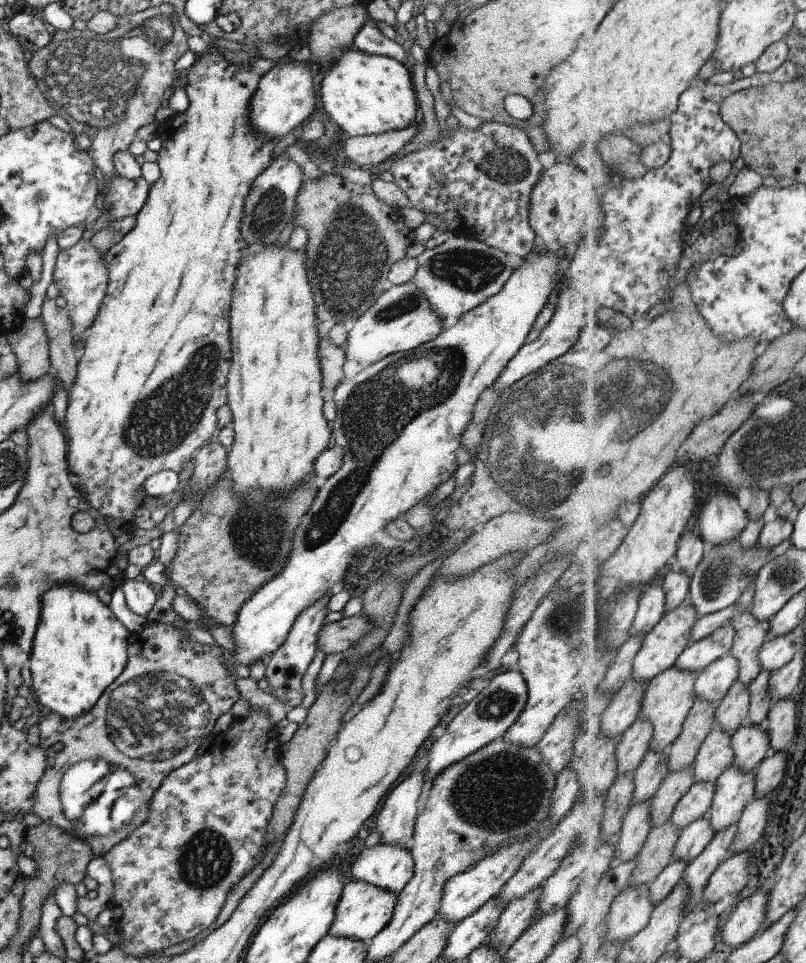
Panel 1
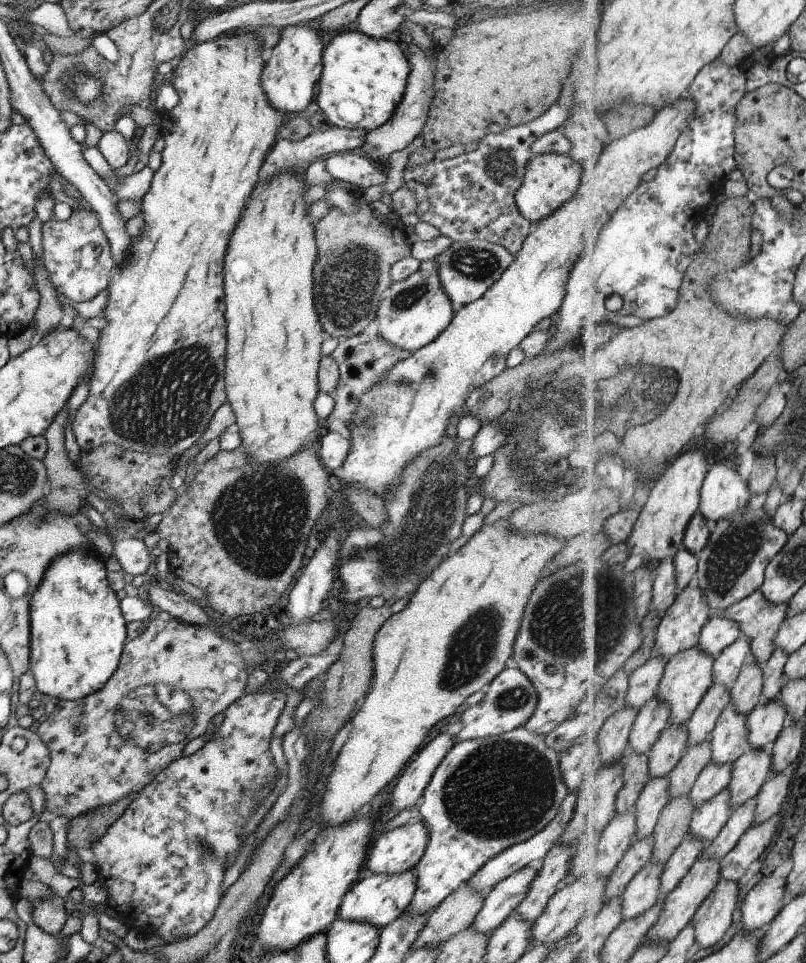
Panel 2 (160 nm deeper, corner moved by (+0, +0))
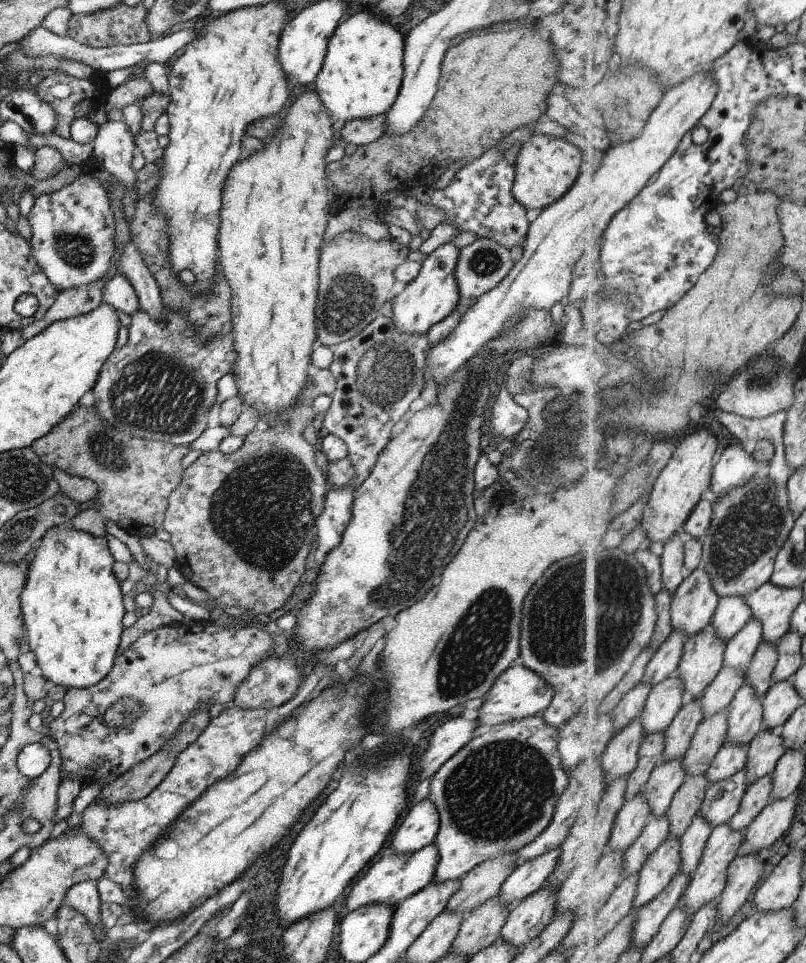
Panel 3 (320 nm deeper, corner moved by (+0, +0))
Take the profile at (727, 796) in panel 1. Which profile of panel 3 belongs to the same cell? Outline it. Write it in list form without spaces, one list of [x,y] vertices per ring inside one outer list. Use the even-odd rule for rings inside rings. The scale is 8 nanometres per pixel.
[[[764,730],[751,742],[747,758],[747,784],[774,774],[779,760],[786,754],[780,730]]]

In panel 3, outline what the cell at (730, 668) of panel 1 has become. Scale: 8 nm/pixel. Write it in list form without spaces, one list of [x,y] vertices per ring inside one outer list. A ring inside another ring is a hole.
[[[752,620],[727,644],[724,655],[724,666],[733,668],[745,668],[751,665],[757,648],[763,642],[763,624]]]

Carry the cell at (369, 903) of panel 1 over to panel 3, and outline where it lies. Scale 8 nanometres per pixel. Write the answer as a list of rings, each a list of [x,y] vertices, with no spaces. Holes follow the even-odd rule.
[[[433,843],[413,854],[393,854],[390,850],[385,851],[377,862],[373,862],[367,868],[365,874],[360,874],[360,878],[353,882],[344,902],[347,911],[357,910],[365,904],[383,904],[387,908],[396,907],[401,901],[431,883],[435,864],[437,864],[437,848],[433,846]]]

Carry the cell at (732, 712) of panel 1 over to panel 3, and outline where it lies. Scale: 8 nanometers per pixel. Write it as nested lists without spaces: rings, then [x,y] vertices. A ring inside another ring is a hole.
[[[763,641],[753,656],[745,674],[746,684],[751,684],[759,698],[764,699],[774,684],[773,670],[779,660],[776,644]]]

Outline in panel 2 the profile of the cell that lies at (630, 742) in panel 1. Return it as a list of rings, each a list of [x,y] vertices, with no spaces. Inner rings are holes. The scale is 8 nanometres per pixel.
[[[654,697],[639,711],[631,730],[629,748],[639,754],[649,753],[670,725],[669,720],[671,720],[671,706]]]

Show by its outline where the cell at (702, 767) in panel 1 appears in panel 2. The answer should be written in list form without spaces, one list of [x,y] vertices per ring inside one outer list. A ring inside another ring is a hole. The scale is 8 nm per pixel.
[[[733,703],[725,708],[711,735],[713,764],[734,764],[751,749],[749,742],[748,716],[737,712]]]

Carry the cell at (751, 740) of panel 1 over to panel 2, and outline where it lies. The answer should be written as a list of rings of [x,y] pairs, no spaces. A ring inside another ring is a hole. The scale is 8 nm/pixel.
[[[780,698],[762,702],[748,715],[749,742],[752,748],[770,749],[789,722],[789,714]]]

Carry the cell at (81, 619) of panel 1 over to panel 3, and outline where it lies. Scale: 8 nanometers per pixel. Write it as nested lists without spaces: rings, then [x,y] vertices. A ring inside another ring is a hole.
[[[70,525],[49,528],[30,553],[24,585],[19,594],[25,647],[37,662],[36,670],[47,682],[66,689],[83,689],[103,680],[113,667],[125,613],[120,584],[112,574],[113,558],[102,535],[74,530]]]

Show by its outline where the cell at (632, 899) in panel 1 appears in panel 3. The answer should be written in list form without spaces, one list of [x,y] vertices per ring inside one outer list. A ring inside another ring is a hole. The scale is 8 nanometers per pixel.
[[[669,838],[654,854],[649,856],[639,873],[635,908],[650,904],[671,884],[681,870],[681,838]]]

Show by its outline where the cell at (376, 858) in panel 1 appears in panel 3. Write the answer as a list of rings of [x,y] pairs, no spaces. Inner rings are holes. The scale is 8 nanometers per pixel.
[[[427,798],[413,804],[399,822],[390,841],[393,854],[413,854],[432,844],[438,830],[438,814]]]

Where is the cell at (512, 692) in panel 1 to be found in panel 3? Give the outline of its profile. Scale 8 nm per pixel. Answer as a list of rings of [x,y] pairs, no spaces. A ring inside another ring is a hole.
[[[516,661],[491,684],[489,691],[483,696],[483,702],[477,710],[477,726],[487,729],[493,725],[541,714],[551,701],[552,695],[551,686],[547,686],[543,678]]]

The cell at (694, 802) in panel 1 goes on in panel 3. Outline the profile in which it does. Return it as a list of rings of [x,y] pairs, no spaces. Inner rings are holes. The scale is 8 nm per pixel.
[[[727,742],[713,760],[711,769],[706,773],[709,785],[717,784],[747,767],[749,746]]]

